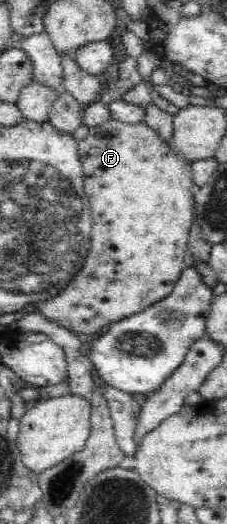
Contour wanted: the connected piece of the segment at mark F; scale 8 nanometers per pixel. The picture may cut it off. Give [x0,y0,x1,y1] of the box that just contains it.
[34,121,197,338]

